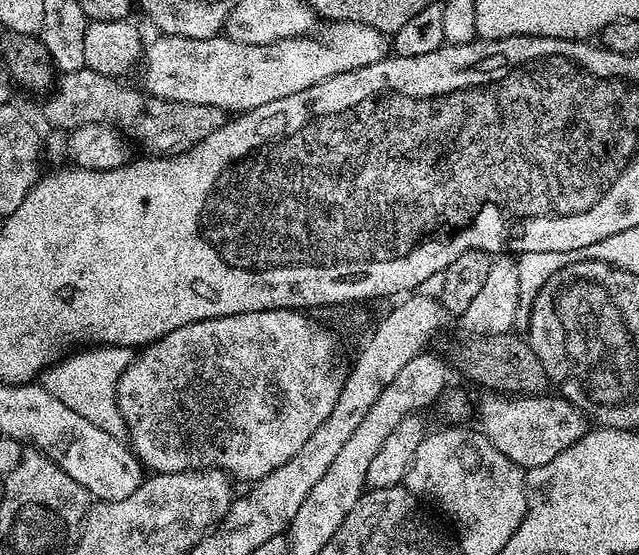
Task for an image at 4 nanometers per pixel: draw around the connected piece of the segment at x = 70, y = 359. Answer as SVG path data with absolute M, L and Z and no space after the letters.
M90 345L57 360L45 372L44 379L50 392L64 401L68 409L76 409L80 417L88 417L88 421L104 429L104 433L122 437L126 435L126 426L122 414L118 412L118 382L131 358L132 351L128 347Z

